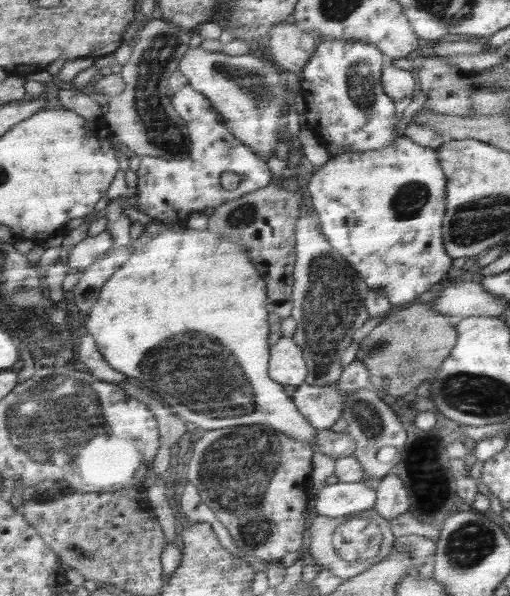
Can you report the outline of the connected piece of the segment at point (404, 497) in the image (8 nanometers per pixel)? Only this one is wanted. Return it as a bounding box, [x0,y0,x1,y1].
[374,473,409,521]

